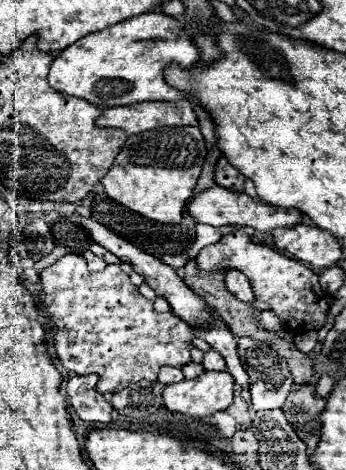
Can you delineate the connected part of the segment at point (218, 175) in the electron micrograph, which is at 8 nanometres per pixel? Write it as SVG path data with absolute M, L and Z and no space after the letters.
M220 157L216 163L214 181L230 191L244 191L244 175L240 175L240 171L236 171L224 157Z

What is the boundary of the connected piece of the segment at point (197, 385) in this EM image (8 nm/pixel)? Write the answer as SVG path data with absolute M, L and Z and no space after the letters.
M204 371L196 379L184 379L180 383L166 385L162 397L170 411L192 417L208 417L232 405L234 379L226 371Z

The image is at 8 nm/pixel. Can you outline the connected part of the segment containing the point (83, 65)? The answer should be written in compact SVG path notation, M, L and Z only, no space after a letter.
M150 11L86 35L60 51L52 61L48 83L54 91L80 97L100 109L140 101L178 101L186 95L164 81L164 69L172 63L188 69L196 61L198 49L184 33L184 25L160 11Z

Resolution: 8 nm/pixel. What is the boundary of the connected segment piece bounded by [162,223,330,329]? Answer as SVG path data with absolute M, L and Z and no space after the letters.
M198 223L188 251L186 253L170 253L170 255L162 257L162 261L166 265L170 265L172 269L180 269L180 267L184 267L188 259L195 257L200 271L206 271L206 269L210 269L210 271L228 271L228 269L242 271L248 277L256 299L272 305L272 311L276 315L282 315L282 319L286 321L286 325L290 329L296 329L296 327L320 329L326 323L326 311L330 309L330 295L320 287L318 275L314 271L310 271L306 265L302 265L300 261L288 259L286 255L278 253L276 249L272 249L264 243L252 243L244 231L232 229L232 231L224 233L224 237L222 237L222 231L219 228Z

